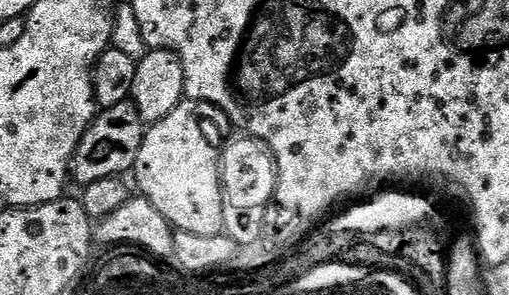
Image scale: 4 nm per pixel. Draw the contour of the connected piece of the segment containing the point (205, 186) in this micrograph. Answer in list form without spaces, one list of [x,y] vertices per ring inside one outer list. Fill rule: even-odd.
[[[183,100],[171,114],[164,116],[164,120],[153,123],[147,129],[140,144],[140,156],[136,156],[136,164],[132,171],[132,178],[138,181],[137,193],[147,198],[152,208],[156,208],[156,212],[160,212],[160,216],[164,216],[164,220],[168,220],[175,231],[194,234],[200,240],[215,238],[224,230],[220,146],[210,139],[210,134],[206,130],[214,130],[216,137],[225,139],[225,134],[232,130],[232,123],[223,110],[210,102]]]

